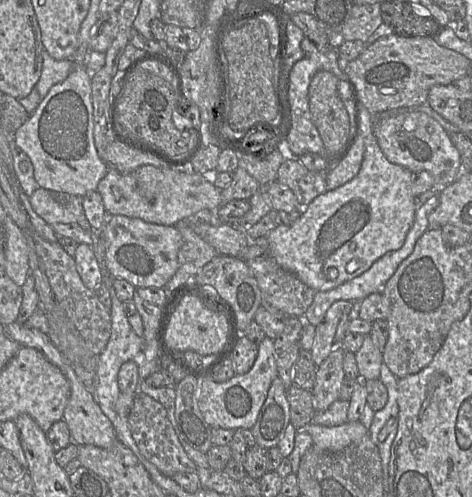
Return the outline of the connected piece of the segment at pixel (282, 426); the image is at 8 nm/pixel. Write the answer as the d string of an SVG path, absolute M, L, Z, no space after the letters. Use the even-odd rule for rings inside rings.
M279 377L273 380L266 400L251 429L256 444L263 448L269 449L277 446L290 423L290 404L286 396L286 389Z

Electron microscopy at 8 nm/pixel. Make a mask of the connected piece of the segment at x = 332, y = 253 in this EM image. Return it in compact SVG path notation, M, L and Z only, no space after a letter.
M360 102L357 122L360 125L359 134L363 137L365 151L359 173L348 183L317 196L307 207L300 208L300 217L298 219L289 225L276 226L266 236L269 245L268 255L270 255L282 268L294 273L303 283L315 291L328 291L336 288L367 271L374 262L386 253L400 249L405 242L407 233L413 225L416 209L419 203L418 199L413 196L411 191L412 172L402 166L390 163L387 160L373 133L374 117L375 115L361 105Z

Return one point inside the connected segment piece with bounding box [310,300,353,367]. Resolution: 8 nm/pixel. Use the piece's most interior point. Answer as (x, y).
(330, 332)

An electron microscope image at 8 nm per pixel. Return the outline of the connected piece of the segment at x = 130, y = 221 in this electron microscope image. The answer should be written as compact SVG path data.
M108 215L100 231L104 239L106 267L113 278L121 278L137 288L164 288L178 269L182 236L176 226L147 223L139 218Z

